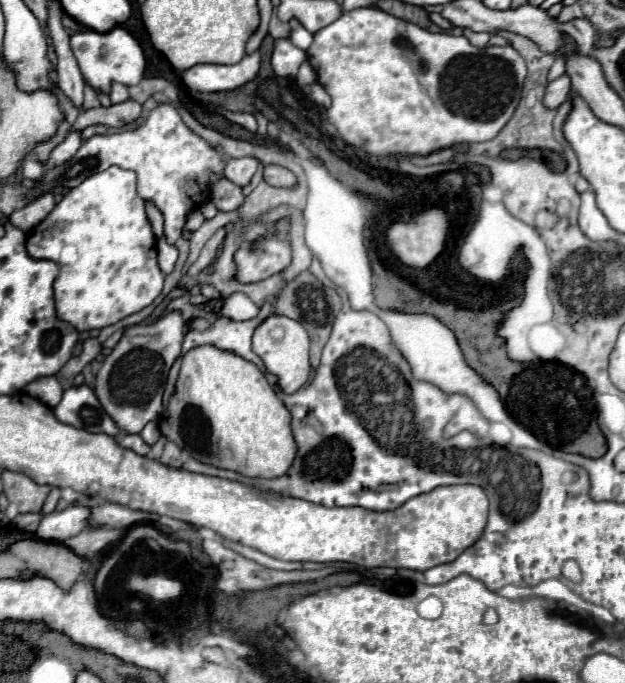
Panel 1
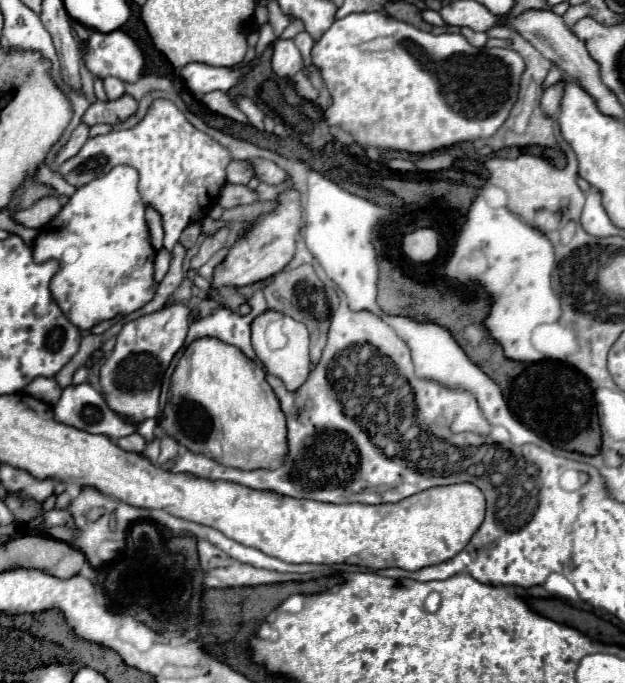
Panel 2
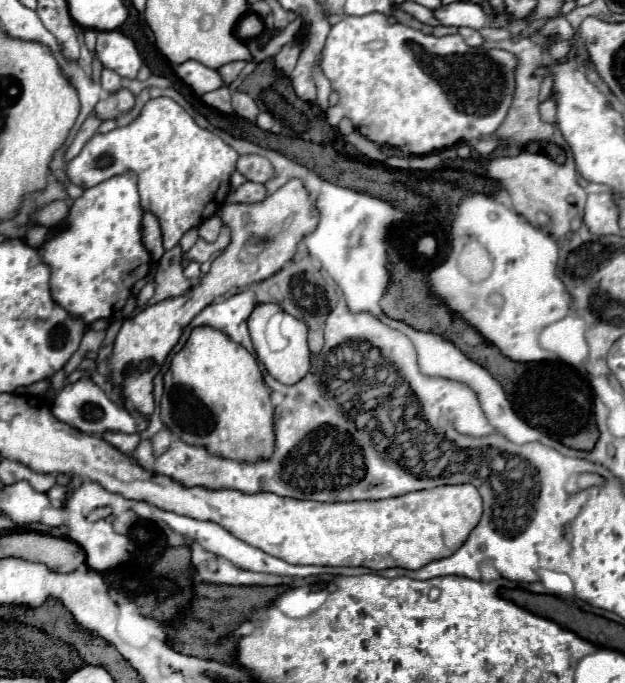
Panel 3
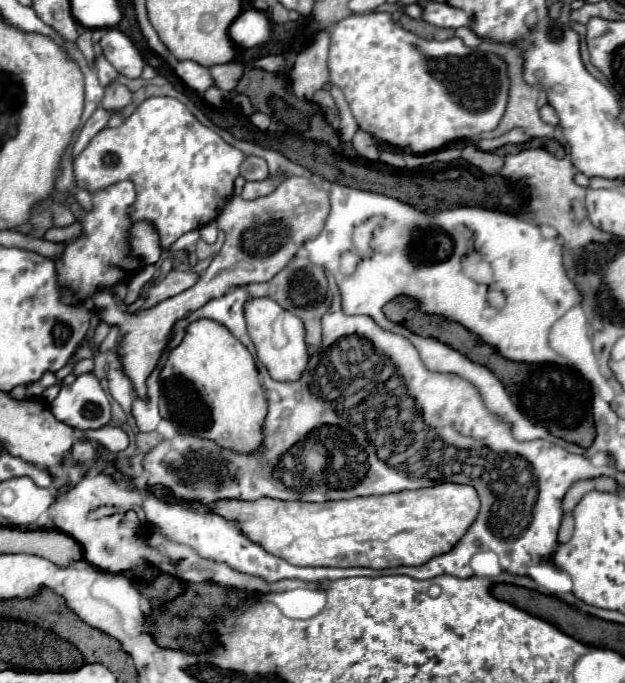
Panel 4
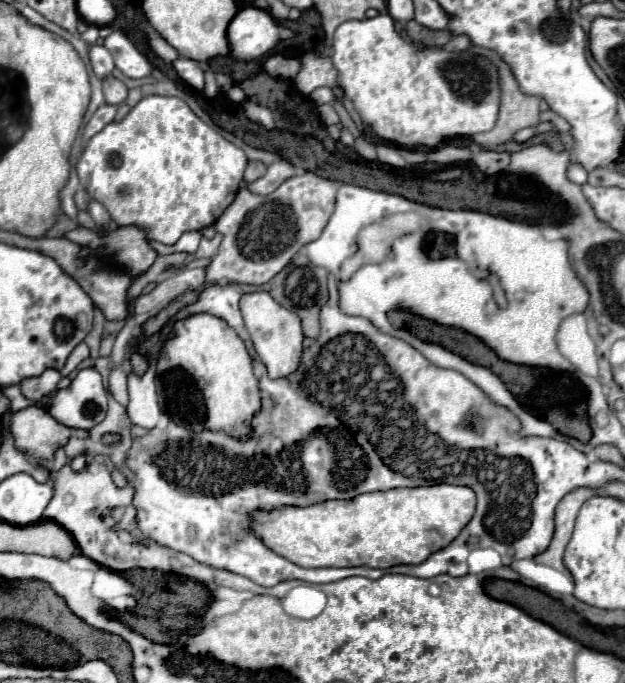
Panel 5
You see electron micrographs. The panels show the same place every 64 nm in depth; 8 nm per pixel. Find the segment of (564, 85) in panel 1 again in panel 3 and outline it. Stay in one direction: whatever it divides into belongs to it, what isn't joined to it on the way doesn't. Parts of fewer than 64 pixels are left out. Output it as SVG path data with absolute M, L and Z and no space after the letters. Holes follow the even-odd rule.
M548 96L542 104L540 104L540 116L544 122L556 122L556 102L552 96Z

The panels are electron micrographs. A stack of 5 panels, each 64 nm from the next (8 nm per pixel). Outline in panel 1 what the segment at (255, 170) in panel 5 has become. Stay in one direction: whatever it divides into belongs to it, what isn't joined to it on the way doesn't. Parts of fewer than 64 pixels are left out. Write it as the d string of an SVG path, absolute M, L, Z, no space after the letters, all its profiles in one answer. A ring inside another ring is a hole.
M266 166L264 180L270 186L280 186L280 188L296 188L298 186L298 178L294 176L294 172L290 172L288 168L282 168L282 166Z

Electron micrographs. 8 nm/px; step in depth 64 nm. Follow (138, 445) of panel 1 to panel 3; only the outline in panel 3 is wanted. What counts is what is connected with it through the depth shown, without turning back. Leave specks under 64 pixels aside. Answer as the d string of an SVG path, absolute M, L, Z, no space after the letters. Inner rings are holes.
M106 432L104 440L110 442L114 448L122 450L124 454L132 454L140 444L140 434L120 434L120 432Z

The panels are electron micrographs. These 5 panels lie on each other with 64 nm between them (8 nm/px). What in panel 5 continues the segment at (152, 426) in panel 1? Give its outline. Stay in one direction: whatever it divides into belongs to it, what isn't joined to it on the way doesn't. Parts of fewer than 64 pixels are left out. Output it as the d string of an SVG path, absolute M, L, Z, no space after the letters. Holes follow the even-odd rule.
M94 368L80 370L68 388L56 392L48 412L70 428L90 430L106 418L108 396L102 376Z

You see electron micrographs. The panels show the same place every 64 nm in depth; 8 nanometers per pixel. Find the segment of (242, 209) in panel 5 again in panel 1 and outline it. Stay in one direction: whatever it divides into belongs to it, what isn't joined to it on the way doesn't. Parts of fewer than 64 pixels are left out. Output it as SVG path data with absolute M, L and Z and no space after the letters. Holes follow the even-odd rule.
M278 224L276 236L266 238L262 242L254 242L250 250L240 248L234 254L234 260L240 282L258 282L282 272L292 260L284 224ZM170 312L150 324L130 326L110 356L106 356L96 374L94 392L98 394L106 414L110 414L118 426L120 434L140 434L148 422L156 422L160 418L164 384L172 364L180 356L184 334L186 322L178 312Z

